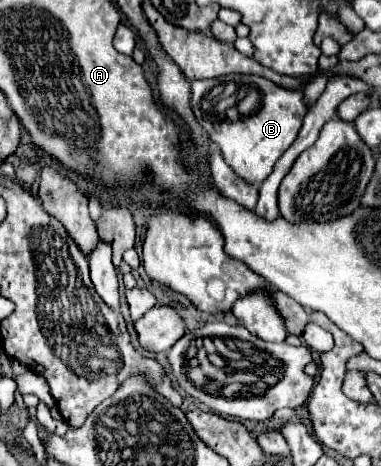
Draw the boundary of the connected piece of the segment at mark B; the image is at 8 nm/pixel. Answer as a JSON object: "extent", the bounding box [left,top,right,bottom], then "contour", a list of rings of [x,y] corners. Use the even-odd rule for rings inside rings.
{"extent":[190,74,308,184],"contour":[[[246,74],[192,82],[190,104],[192,104],[196,120],[206,130],[208,138],[220,148],[226,164],[248,184],[260,184],[270,176],[276,160],[296,140],[298,130],[302,126],[302,118],[308,112],[306,104],[302,102],[300,90],[286,90],[286,88],[276,86],[274,82],[270,82],[266,78],[246,76]],[[228,82],[236,84],[234,102],[232,102],[232,94],[226,96]],[[232,104],[240,112],[238,122],[226,120],[224,112]]]}

